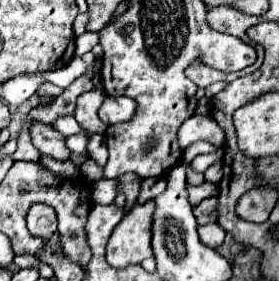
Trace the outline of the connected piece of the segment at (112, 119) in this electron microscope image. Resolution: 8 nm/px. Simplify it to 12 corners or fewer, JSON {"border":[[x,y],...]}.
{"border":[[107,97],[99,107],[105,125],[131,119],[135,101]]}

